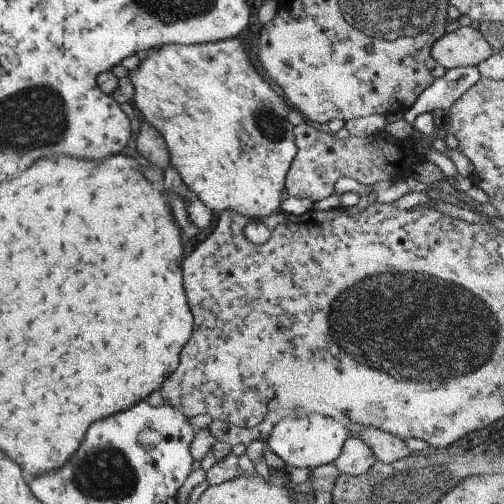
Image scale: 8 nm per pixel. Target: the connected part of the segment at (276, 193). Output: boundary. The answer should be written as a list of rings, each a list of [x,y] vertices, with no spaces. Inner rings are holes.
[[[236,36],[203,44],[163,44],[149,50],[136,69],[127,72],[127,80],[132,85],[133,104],[143,120],[163,137],[169,164],[201,204],[212,213],[233,210],[257,221],[277,212],[286,197],[285,174],[297,148],[293,126],[287,121],[291,108],[257,73],[248,54]]]

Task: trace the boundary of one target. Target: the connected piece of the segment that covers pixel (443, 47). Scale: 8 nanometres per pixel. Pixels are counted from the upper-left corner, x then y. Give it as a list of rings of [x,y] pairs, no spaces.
[[[460,27],[440,36],[430,48],[431,58],[444,69],[476,66],[493,53],[477,29]]]

